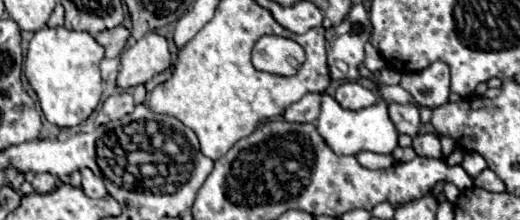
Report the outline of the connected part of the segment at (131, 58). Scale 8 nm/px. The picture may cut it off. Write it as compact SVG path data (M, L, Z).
M156 31L146 33L130 49L122 53L122 71L118 73L118 87L136 87L150 81L154 75L170 67L168 41Z

